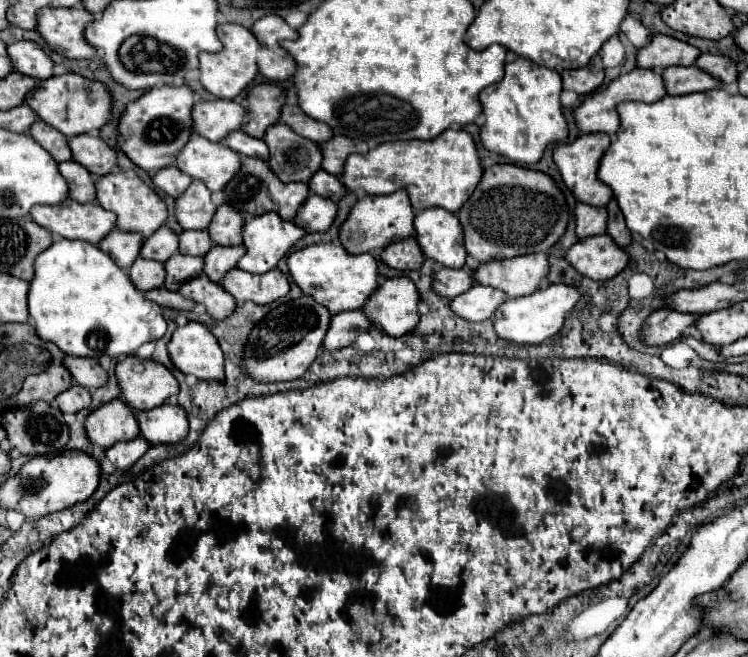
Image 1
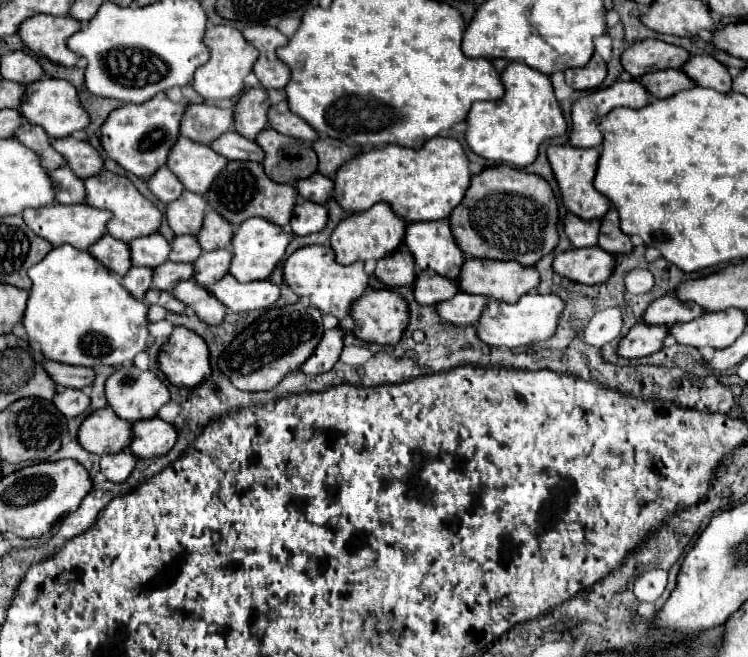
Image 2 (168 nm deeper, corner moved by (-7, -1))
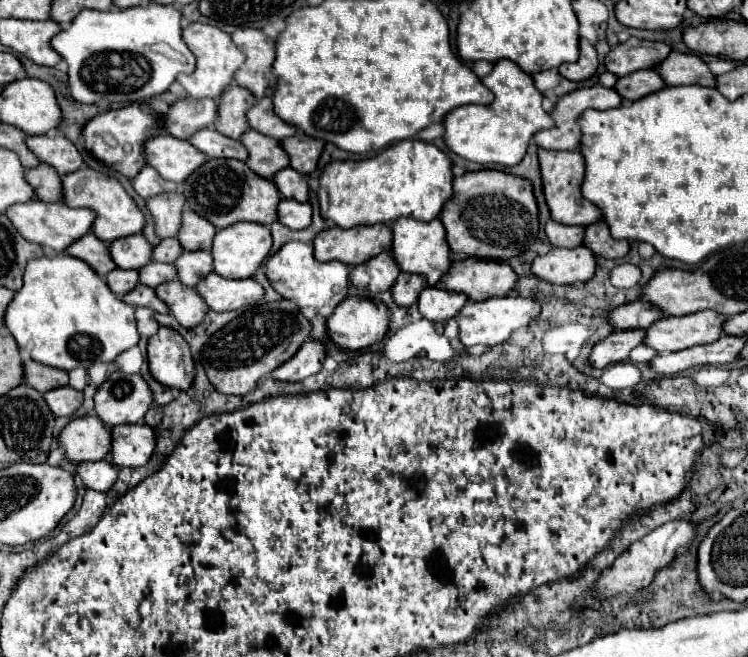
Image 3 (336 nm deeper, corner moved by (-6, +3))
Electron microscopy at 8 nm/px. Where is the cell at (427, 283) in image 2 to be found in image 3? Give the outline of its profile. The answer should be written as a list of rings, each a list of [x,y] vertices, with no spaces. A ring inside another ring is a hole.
[[[401,272],[391,288],[391,296],[393,302],[399,306],[413,306],[417,302],[419,292],[427,286],[427,282],[423,280],[423,276],[413,276],[407,272]]]

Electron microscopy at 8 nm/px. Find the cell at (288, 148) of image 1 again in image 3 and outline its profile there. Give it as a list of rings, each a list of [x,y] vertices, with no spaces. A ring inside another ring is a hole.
[[[247,130],[239,138],[239,142],[243,146],[247,146],[247,154],[249,154],[247,166],[257,176],[271,178],[275,172],[289,166],[285,150],[273,138],[267,138],[267,136],[263,136],[263,134],[255,132],[255,130]]]

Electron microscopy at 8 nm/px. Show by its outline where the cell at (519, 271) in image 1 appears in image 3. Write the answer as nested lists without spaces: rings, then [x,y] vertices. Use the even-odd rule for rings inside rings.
[[[479,258],[455,260],[439,280],[439,288],[463,292],[469,300],[481,302],[493,296],[507,296],[517,284],[517,274],[503,262]],[[455,286],[455,288],[453,288]]]

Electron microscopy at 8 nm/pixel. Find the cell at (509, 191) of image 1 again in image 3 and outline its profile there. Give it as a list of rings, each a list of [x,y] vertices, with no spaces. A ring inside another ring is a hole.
[[[479,170],[479,172],[467,172],[453,180],[453,196],[443,206],[439,220],[445,226],[445,238],[451,252],[475,256],[481,260],[505,260],[511,256],[519,256],[529,246],[537,242],[539,234],[539,212],[537,202],[533,196],[531,182],[525,178],[505,174],[501,170]]]

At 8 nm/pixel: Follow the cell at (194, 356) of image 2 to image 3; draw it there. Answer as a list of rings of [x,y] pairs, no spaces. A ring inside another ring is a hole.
[[[161,326],[149,338],[147,360],[151,376],[169,388],[187,390],[193,382],[193,358],[179,332]]]

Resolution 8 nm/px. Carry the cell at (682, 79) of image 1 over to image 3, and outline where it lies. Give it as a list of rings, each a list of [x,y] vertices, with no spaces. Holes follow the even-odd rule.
[[[637,70],[633,74],[617,78],[617,84],[613,86],[613,90],[623,100],[633,102],[633,100],[639,100],[651,92],[657,92],[663,86],[665,86],[665,82],[659,78],[659,74],[655,70]]]

